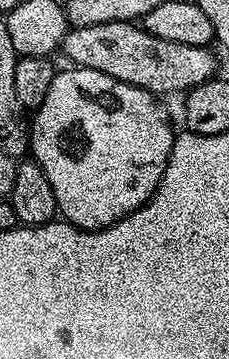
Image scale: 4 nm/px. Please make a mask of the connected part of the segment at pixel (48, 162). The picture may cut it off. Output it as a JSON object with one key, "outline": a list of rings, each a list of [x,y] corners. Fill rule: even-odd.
{"outline":[[[68,67],[54,72],[47,99],[31,117],[31,157],[47,175],[64,220],[78,229],[96,231],[121,221],[148,203],[159,187],[171,155],[175,128],[158,98],[146,89],[111,79],[103,71]]]}

